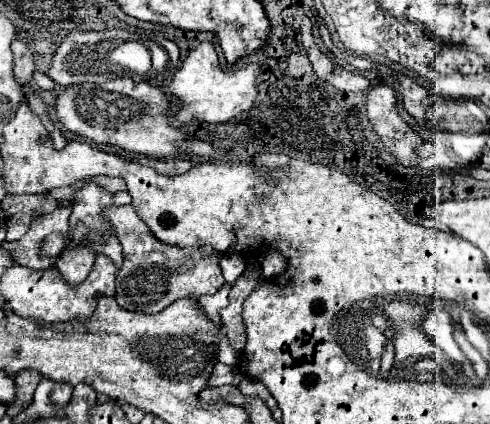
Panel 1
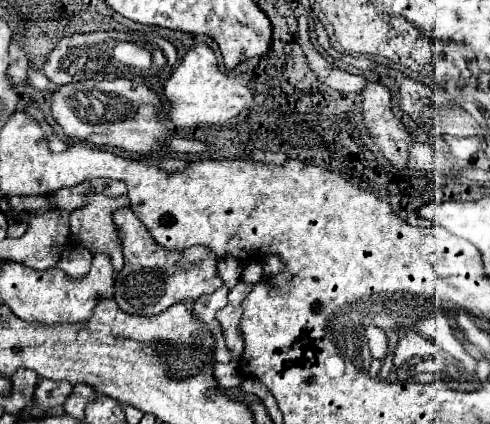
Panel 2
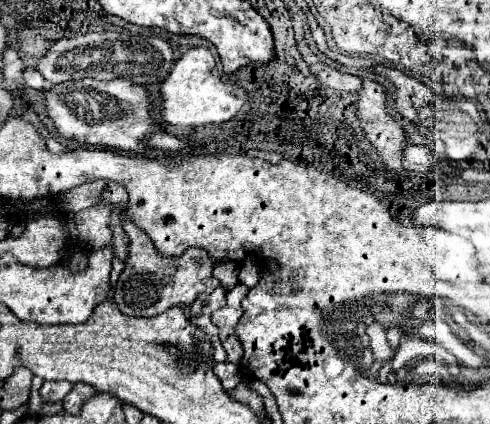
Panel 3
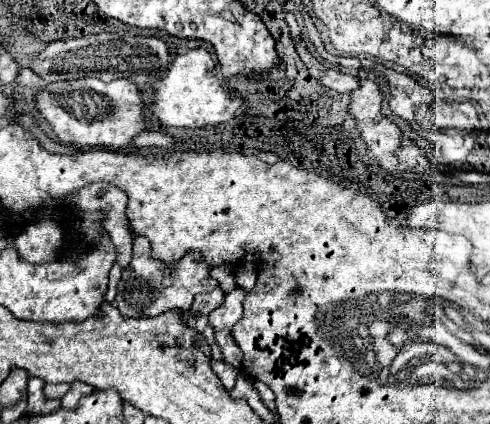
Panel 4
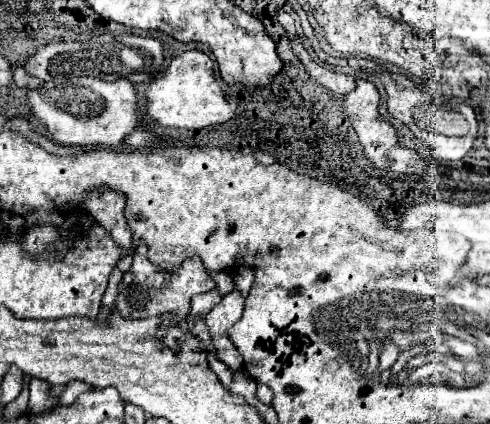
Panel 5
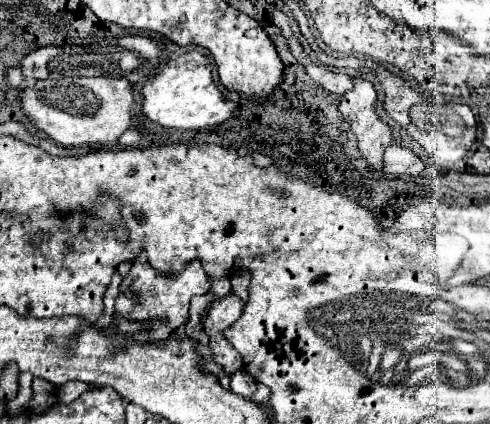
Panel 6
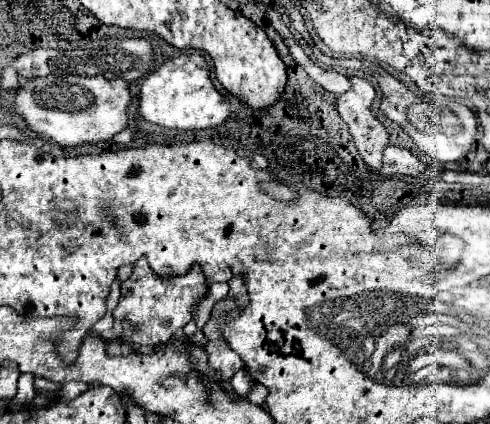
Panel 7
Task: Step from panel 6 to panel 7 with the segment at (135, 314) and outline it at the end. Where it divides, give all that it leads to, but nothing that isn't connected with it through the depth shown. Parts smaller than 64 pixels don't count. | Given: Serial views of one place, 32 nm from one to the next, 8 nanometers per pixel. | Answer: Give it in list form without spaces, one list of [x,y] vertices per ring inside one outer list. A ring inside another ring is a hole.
[[[142,258],[134,264],[132,276],[122,282],[122,298],[120,304],[114,310],[114,334],[120,342],[132,342],[134,346],[160,346],[168,344],[170,338],[184,328],[192,320],[192,306],[196,298],[202,298],[208,292],[208,282],[204,280],[204,274],[200,268],[192,268],[186,276],[174,276],[174,278],[162,278],[156,276],[148,262]],[[128,322],[134,328],[122,328],[122,324]]]

